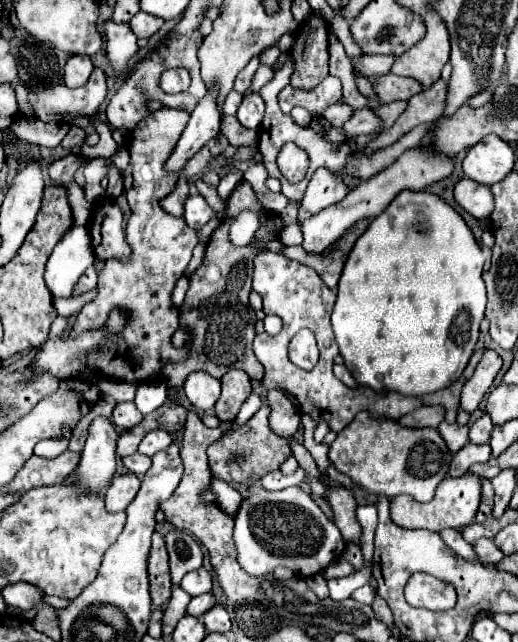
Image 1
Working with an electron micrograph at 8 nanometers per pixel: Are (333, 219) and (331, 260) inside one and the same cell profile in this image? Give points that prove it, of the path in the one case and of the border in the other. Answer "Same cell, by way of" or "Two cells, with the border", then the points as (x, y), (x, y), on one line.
Two cells, with the border (302, 245), (309, 253), (324, 253), (348, 229), (353, 229), (357, 222), (370, 219)

